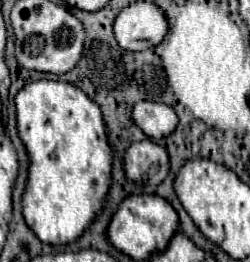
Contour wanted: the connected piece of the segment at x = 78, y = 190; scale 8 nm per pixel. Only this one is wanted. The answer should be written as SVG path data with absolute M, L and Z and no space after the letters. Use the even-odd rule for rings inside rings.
M32 81L26 83L16 95L16 123L18 137L26 147L30 157L28 185L22 195L22 215L26 225L36 233L36 237L46 245L68 245L76 241L84 229L92 223L100 211L100 203L108 193L110 169L112 169L112 149L108 147L106 127L100 115L100 107L88 99L84 91L62 81Z

